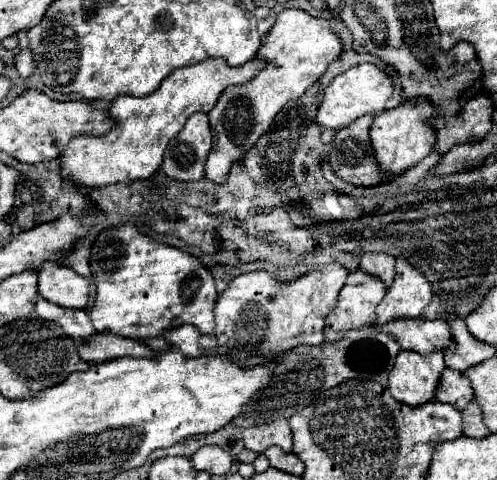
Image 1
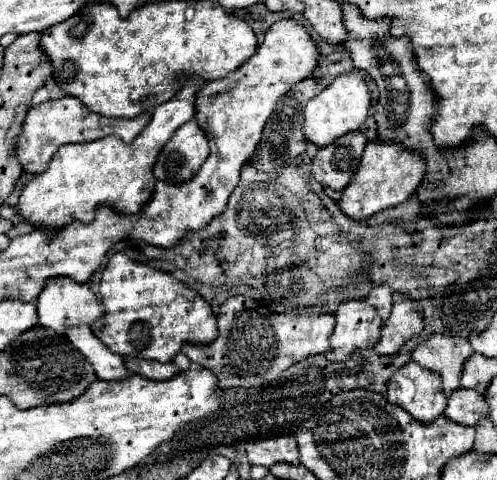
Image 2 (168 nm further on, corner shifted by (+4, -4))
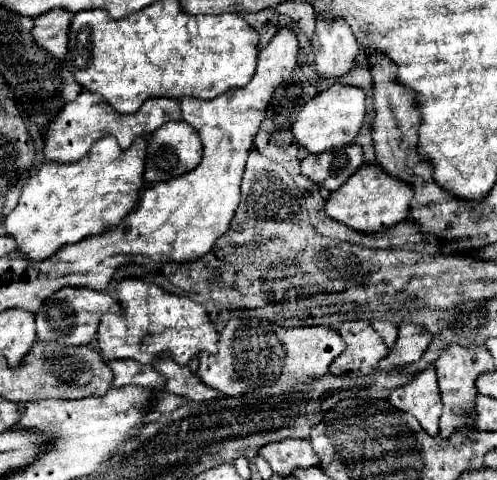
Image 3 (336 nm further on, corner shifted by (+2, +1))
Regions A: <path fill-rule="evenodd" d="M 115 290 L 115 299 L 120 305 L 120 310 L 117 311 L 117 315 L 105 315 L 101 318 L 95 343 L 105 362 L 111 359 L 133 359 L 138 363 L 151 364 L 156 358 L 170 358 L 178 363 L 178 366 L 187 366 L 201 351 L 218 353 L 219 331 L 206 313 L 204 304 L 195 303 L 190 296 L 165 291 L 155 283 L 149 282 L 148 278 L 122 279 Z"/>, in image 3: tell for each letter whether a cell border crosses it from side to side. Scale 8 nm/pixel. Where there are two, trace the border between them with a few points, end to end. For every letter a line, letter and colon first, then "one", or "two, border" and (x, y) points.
A: one

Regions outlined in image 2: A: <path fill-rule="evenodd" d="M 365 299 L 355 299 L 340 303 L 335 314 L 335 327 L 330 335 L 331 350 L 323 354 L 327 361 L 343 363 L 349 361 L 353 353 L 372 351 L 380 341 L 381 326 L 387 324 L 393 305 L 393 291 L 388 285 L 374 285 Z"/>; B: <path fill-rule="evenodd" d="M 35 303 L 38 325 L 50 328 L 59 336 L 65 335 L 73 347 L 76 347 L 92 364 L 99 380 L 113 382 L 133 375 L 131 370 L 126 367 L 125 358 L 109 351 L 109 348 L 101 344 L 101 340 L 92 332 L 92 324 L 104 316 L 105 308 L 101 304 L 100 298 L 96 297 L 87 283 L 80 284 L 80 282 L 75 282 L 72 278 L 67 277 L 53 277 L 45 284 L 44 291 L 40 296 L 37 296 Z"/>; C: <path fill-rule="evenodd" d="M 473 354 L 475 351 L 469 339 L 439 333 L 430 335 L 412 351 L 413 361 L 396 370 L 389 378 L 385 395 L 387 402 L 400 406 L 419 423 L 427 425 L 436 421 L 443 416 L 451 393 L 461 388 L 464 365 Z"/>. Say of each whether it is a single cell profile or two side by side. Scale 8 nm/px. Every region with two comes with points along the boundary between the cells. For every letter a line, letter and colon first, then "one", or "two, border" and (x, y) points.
A: two, border (365, 301), (375, 309), (383, 324)
B: two, border (90, 327), (85, 324), (74, 326), (65, 334)
C: two, border (412, 361), (416, 361), (438, 375), (440, 389), (447, 397)

